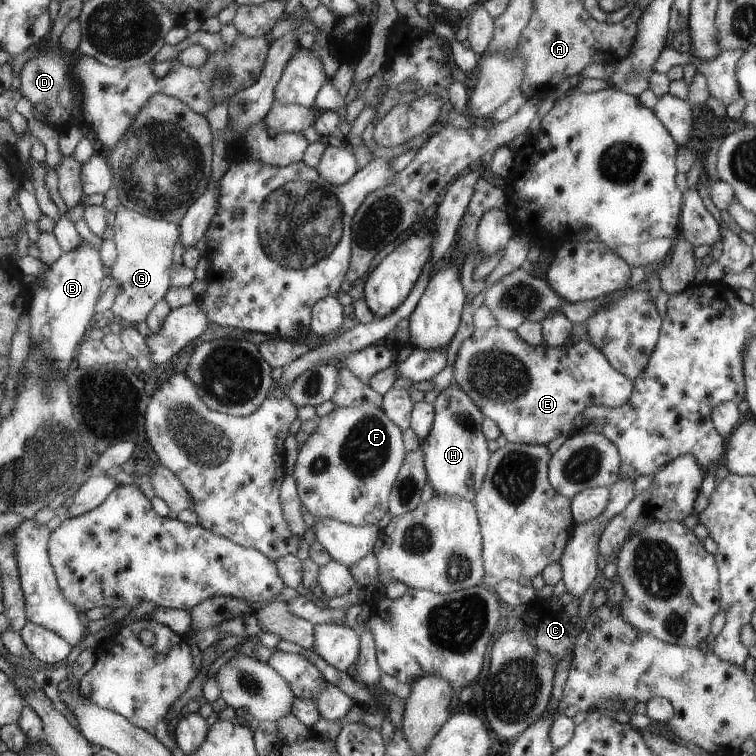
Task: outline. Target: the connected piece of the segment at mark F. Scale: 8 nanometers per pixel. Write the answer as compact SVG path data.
M366 401L354 406L333 408L320 418L312 436L297 448L292 476L302 508L314 518L329 518L356 526L377 524L387 512L387 496L403 462L403 454L401 430L377 404Z

